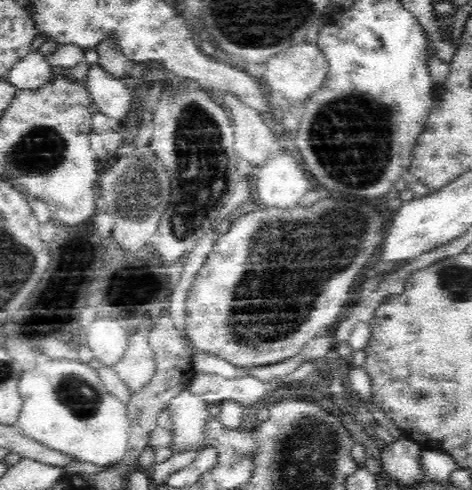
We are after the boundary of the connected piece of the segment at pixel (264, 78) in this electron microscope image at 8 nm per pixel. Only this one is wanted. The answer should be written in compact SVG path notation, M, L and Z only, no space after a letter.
M302 42L296 46L290 46L286 50L272 55L266 63L266 71L259 78L263 84L274 92L282 94L288 100L308 100L316 90L320 90L321 85L328 77L329 65L323 51L316 43Z

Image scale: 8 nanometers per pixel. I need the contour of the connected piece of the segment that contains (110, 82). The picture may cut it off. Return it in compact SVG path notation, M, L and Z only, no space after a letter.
M100 64L90 67L84 84L91 94L94 109L109 117L127 121L129 112L135 106L130 89L122 83L121 77L112 75Z

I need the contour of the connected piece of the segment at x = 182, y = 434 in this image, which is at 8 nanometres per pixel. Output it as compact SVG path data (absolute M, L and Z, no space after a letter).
M186 387L172 397L167 410L173 421L172 430L176 438L174 448L182 444L202 446L202 430L205 430L206 435L211 420L211 412L205 400Z

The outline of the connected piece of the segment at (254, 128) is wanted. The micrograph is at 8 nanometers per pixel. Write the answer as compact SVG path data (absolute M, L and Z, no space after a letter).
M222 94L219 98L225 104L225 107L230 110L231 116L234 119L234 146L239 158L251 164L253 168L262 166L277 149L274 132L262 122L260 114L254 108L246 106L239 98L231 94Z

